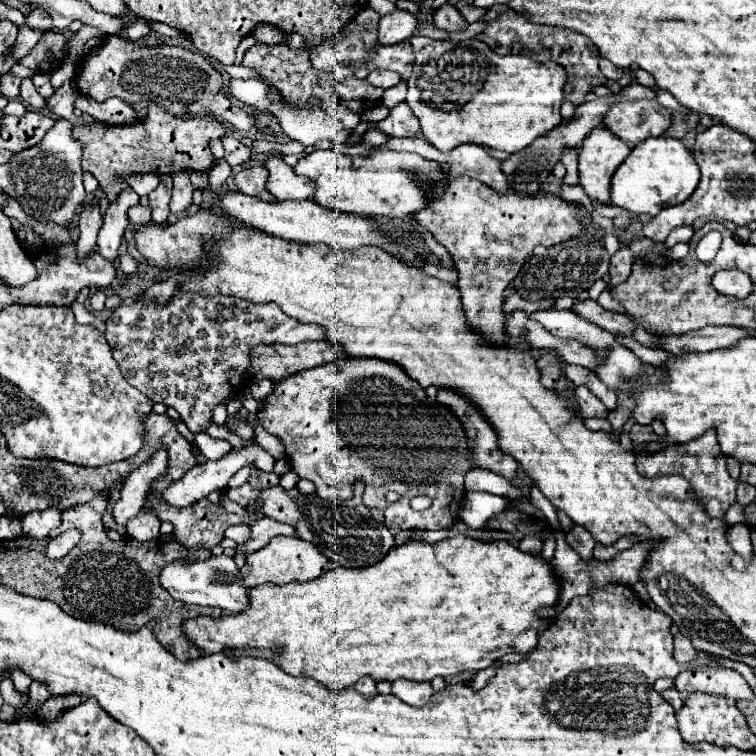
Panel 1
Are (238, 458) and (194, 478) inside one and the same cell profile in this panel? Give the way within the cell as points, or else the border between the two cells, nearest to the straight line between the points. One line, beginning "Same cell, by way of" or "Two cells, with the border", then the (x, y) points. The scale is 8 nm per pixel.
Same cell, by way of (216, 468)

